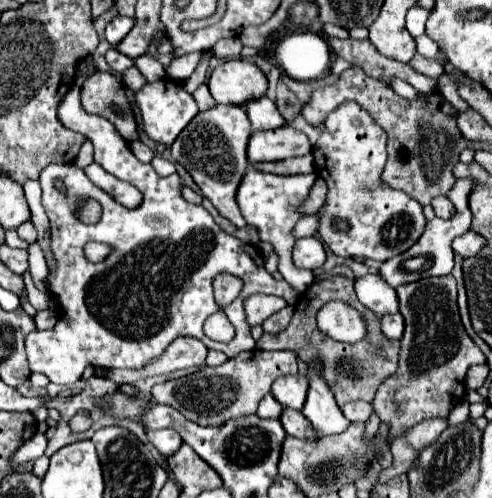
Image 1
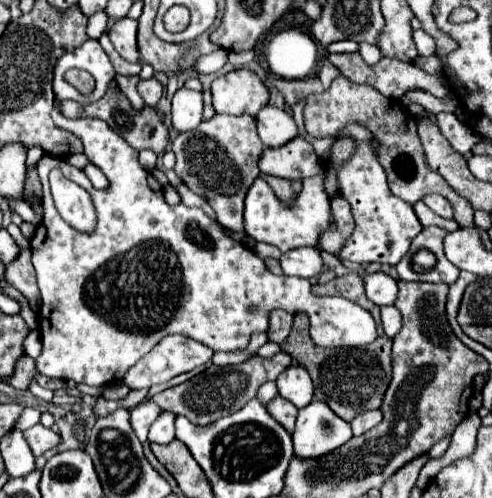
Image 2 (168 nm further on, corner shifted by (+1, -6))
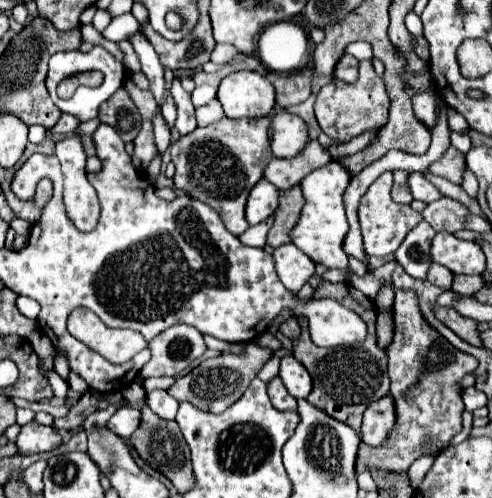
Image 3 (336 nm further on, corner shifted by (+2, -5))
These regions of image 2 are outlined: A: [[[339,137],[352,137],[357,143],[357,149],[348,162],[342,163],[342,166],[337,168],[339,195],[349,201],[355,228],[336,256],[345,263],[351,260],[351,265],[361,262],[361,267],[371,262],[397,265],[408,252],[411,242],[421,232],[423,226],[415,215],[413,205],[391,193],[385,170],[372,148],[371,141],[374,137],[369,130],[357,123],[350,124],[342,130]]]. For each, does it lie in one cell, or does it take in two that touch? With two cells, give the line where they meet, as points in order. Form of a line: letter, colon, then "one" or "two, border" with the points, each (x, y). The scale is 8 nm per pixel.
A: one

